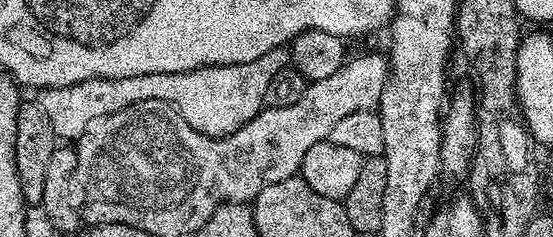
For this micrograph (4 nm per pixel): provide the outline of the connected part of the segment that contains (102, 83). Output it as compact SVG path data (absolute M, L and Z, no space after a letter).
M283 46L279 49L271 49L271 53L263 53L263 57L259 57L259 61L251 61L243 65L200 67L194 71L184 71L183 73L144 75L138 79L92 79L70 87L50 87L40 92L39 102L43 113L47 113L47 117L51 121L51 129L61 141L80 139L82 133L87 129L87 125L91 125L91 121L99 121L99 117L107 117L119 109L138 103L138 101L167 101L169 104L175 105L176 114L185 119L187 125L191 125L191 129L195 129L207 137L222 139L224 135L235 133L243 125L247 125L247 121L251 121L261 112L265 107L265 94L267 85L271 85L271 77L275 77L275 73L284 71L289 66L289 49L288 46Z

